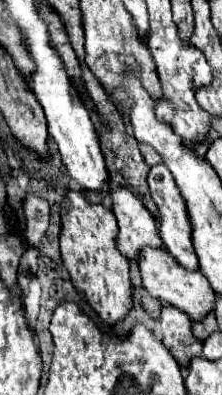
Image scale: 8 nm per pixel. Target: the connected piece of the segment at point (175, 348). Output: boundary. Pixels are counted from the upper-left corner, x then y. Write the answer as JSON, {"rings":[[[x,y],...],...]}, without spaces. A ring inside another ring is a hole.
{"rings":[[[163,305],[161,309],[161,333],[163,343],[167,343],[169,351],[175,355],[179,365],[187,365],[195,355],[201,355],[203,343],[191,331],[191,319],[171,305]]]}

